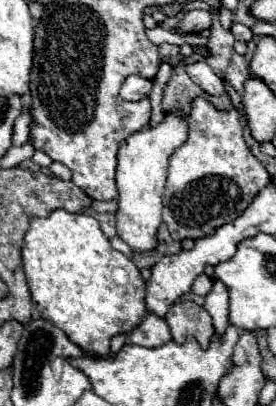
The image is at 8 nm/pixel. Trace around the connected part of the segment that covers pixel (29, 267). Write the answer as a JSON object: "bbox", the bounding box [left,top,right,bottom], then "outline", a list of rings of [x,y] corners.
{"bbox":[22,210,146,356],"outline":[[[54,210],[46,218],[34,218],[24,236],[22,260],[32,302],[42,318],[54,322],[88,354],[106,356],[110,338],[130,332],[146,314],[146,282],[140,270],[130,258],[112,248],[98,220],[90,214]]]}

